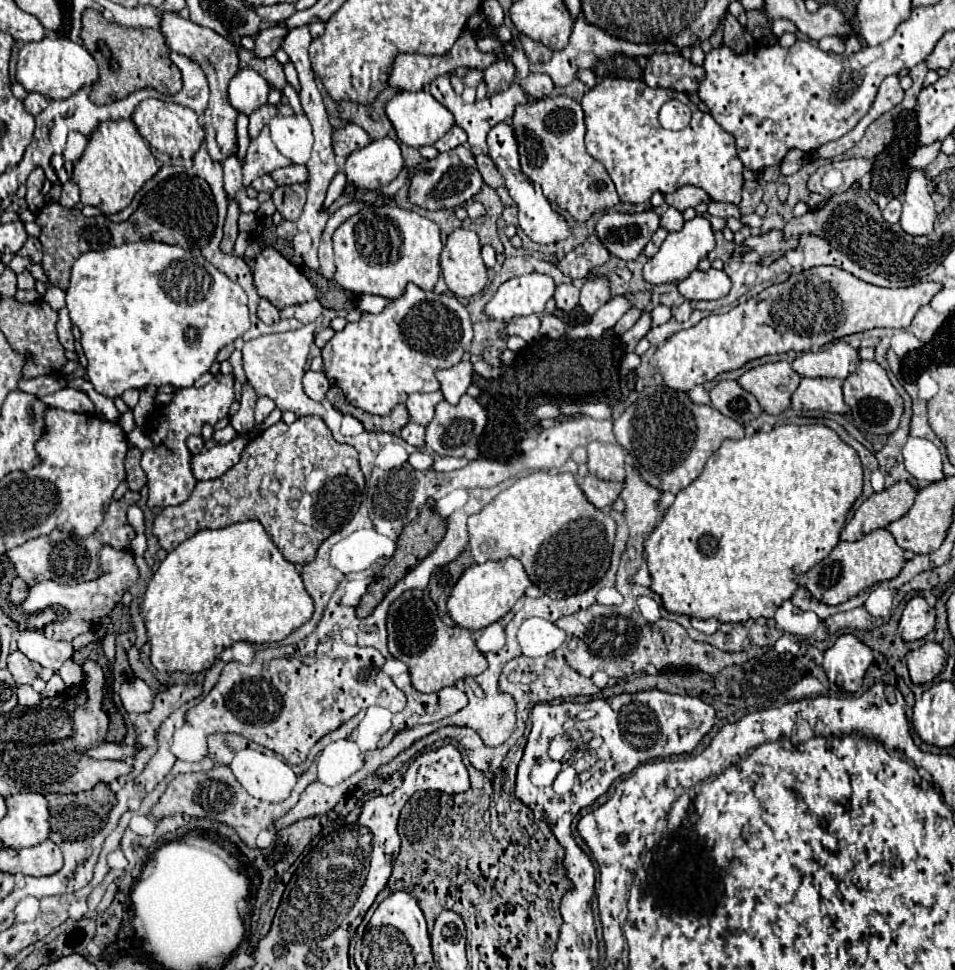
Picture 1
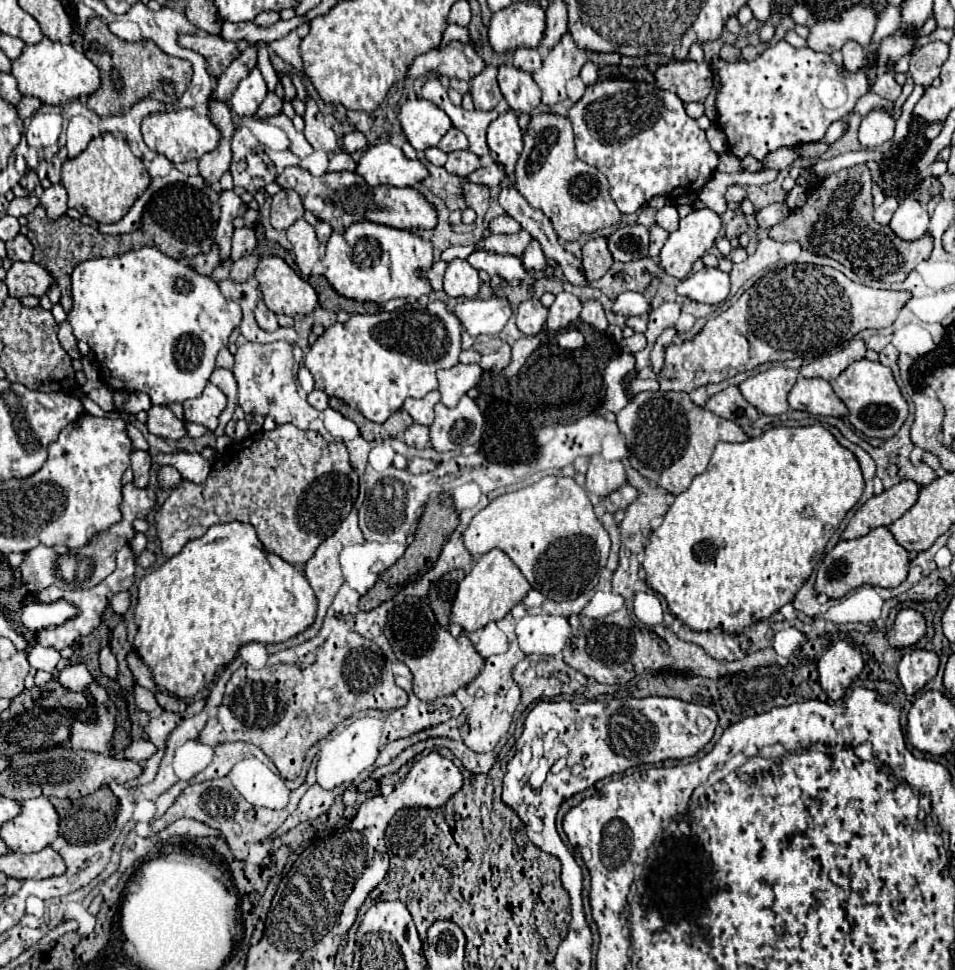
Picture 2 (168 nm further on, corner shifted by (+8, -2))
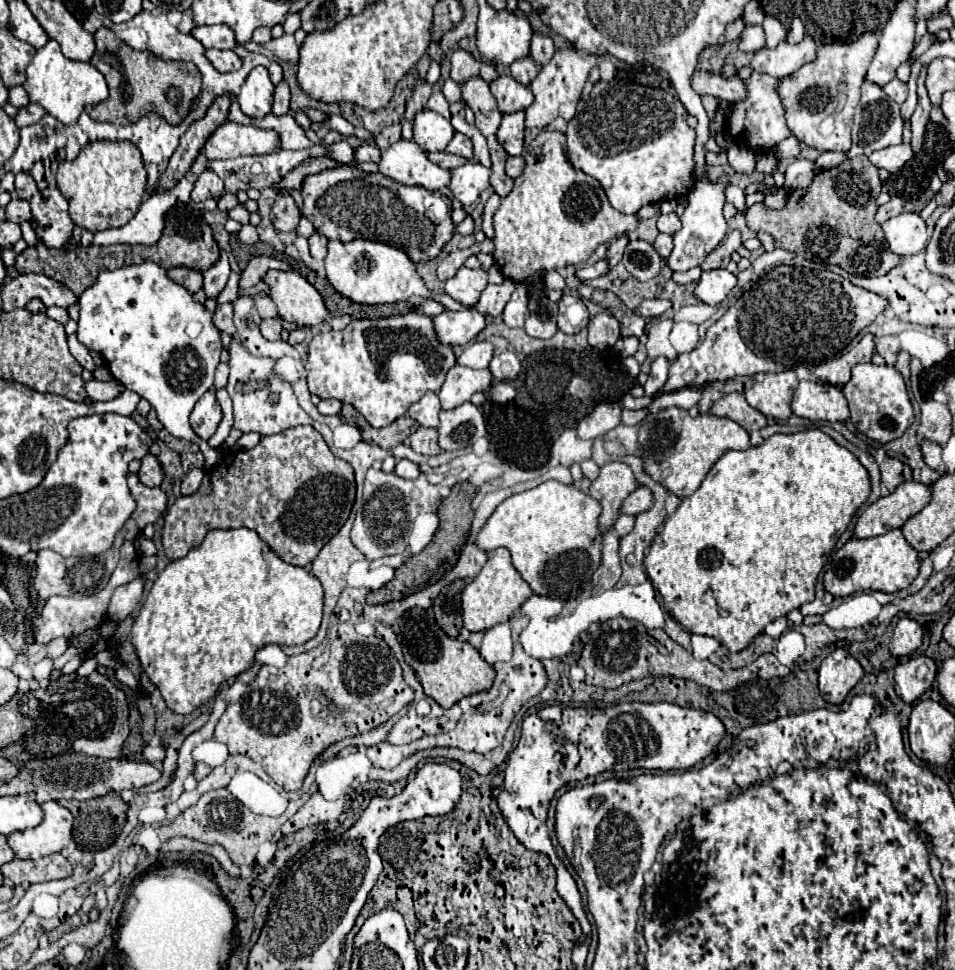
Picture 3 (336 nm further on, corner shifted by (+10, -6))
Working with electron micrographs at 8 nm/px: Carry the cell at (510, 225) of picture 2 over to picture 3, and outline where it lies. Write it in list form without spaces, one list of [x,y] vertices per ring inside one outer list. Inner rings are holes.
[[[542,131],[532,145],[524,151],[526,169],[524,175],[516,177],[512,191],[500,199],[500,207],[494,215],[494,259],[506,279],[516,283],[524,283],[532,287],[534,283],[544,279],[546,271],[580,265],[584,263],[600,245],[608,243],[610,239],[634,231],[638,227],[636,215],[624,215],[616,211],[600,187],[600,183],[574,169],[566,157],[566,135],[560,131]]]

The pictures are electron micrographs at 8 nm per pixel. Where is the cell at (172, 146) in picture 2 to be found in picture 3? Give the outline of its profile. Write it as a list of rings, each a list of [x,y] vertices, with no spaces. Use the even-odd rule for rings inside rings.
[[[222,123],[204,147],[206,159],[230,159],[238,155],[268,155],[280,149],[280,133],[254,125]]]

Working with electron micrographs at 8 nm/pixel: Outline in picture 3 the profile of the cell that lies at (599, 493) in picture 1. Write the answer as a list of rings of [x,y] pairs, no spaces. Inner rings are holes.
[[[638,487],[626,501],[622,507],[622,513],[626,515],[638,515],[642,511],[648,511],[654,505],[654,495],[648,487]]]

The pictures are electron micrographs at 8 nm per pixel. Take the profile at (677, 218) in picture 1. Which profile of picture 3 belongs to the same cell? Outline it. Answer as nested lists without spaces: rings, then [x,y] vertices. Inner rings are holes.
[[[668,213],[668,215],[660,215],[658,217],[658,229],[662,233],[668,233],[668,235],[674,235],[678,229],[680,229],[680,219],[676,213]]]

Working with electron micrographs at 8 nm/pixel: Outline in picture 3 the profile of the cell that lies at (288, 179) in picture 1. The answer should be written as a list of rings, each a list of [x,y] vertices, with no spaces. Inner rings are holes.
[[[340,165],[336,169],[322,171],[318,175],[312,175],[304,181],[302,187],[304,197],[304,217],[308,217],[316,231],[322,233],[326,239],[338,239],[338,241],[352,241],[352,239],[370,239],[378,243],[386,243],[392,247],[402,249],[414,263],[420,261],[432,261],[438,257],[438,253],[444,249],[444,245],[454,235],[454,223],[452,223],[452,201],[440,191],[428,191],[424,187],[408,187],[402,183],[396,183],[394,179],[384,177],[382,173],[364,173],[362,169]]]

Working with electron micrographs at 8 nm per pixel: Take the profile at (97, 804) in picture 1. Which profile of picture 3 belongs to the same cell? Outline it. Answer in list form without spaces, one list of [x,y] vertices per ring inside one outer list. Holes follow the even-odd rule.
[[[118,793],[90,801],[60,801],[74,815],[74,841],[80,849],[98,851],[110,847],[122,833],[128,805]]]

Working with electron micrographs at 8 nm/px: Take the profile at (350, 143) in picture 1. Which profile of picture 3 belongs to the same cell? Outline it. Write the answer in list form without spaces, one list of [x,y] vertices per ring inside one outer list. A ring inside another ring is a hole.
[[[362,143],[358,149],[356,149],[356,157],[358,161],[374,161],[378,163],[380,161],[380,149],[376,145],[370,145],[370,143]]]

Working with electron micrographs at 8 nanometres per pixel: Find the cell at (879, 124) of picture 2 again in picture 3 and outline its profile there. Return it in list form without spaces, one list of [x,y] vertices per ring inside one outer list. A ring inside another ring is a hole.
[[[864,83],[862,85],[862,97],[860,103],[856,107],[856,115],[854,115],[854,129],[852,129],[852,147],[848,153],[822,153],[816,159],[816,167],[818,169],[832,169],[836,165],[840,165],[846,157],[858,157],[858,155],[870,155],[872,151],[890,147],[890,145],[898,145],[902,143],[902,127],[904,127],[904,119],[900,115],[900,105],[894,99],[888,99],[888,95],[876,87],[874,83]]]

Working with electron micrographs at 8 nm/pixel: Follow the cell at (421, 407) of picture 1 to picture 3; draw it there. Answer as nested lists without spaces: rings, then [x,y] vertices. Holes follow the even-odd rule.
[[[428,391],[420,401],[416,401],[408,409],[408,415],[414,421],[418,421],[418,425],[422,427],[438,427],[440,425],[438,413],[440,413],[440,401],[438,401],[438,395],[432,391]]]

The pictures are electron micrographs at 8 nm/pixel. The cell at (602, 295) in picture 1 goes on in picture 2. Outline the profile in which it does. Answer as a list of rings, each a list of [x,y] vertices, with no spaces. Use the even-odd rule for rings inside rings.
[[[588,299],[582,303],[582,313],[580,313],[580,319],[592,327],[596,327],[598,331],[606,331],[608,327],[608,321],[606,321],[606,313],[600,305],[600,301],[596,299]]]

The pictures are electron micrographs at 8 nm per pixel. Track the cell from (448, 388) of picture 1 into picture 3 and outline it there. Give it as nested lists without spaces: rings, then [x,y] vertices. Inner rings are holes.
[[[454,365],[448,375],[446,381],[438,393],[442,409],[454,409],[466,401],[470,401],[470,397],[478,391],[486,391],[492,385],[492,373],[488,369],[470,369],[470,367],[462,367],[462,365]]]

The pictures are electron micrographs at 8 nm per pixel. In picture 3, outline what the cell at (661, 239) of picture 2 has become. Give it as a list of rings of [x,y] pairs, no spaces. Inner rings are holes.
[[[660,233],[658,237],[656,237],[656,241],[654,241],[654,247],[656,247],[656,251],[660,253],[660,257],[668,257],[670,255],[670,251],[672,251],[672,235],[666,235],[666,233]]]

